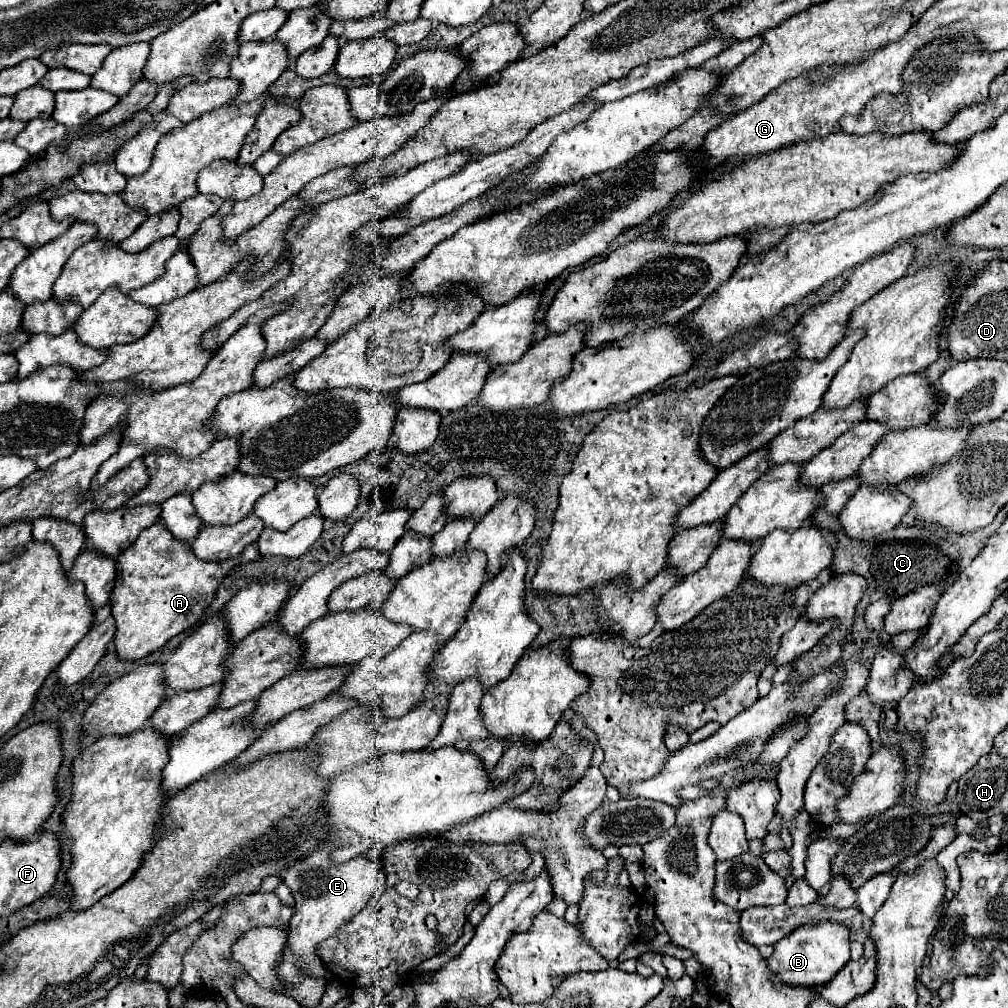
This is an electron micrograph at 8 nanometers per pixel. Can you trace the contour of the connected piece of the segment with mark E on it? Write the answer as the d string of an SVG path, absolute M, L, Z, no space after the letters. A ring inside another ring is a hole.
M330 849L314 851L310 857L288 867L284 883L290 887L296 899L296 913L290 919L288 945L284 949L284 963L280 965L280 975L296 985L304 975L324 977L330 981L330 971L318 955L318 945L326 937L334 935L340 925L362 911L370 897L382 895L386 891L386 871L382 861L366 861L366 857L350 859L342 865L330 865Z

